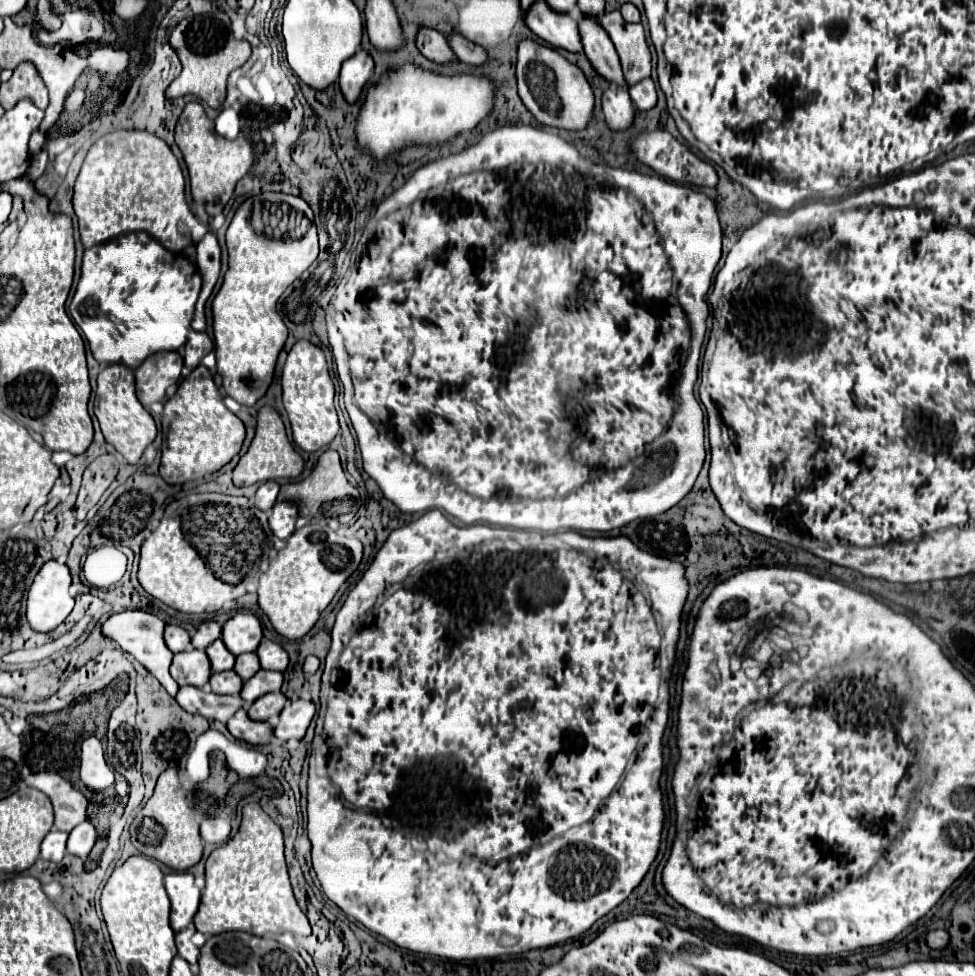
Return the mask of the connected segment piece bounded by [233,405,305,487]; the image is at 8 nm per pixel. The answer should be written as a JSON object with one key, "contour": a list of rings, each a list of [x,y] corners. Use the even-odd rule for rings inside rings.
{"contour":[[[265,405],[257,415],[257,433],[253,437],[253,443],[249,451],[241,457],[237,467],[233,469],[233,483],[237,487],[245,487],[269,479],[295,479],[301,475],[303,465],[305,465],[303,457],[293,449],[293,445],[287,439],[281,415],[271,405]]]}

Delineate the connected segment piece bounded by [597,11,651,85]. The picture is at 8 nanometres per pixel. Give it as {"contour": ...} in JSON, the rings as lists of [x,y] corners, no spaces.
{"contour":[[[619,11],[603,13],[597,19],[601,19],[601,27],[609,33],[621,65],[623,75],[629,85],[639,83],[641,79],[651,75],[651,53],[645,41],[643,25],[641,23],[625,23]]]}

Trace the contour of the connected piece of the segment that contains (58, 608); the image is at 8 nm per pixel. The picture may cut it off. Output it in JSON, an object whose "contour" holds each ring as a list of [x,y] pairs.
{"contour":[[[47,561],[41,567],[27,599],[27,619],[35,631],[47,633],[67,619],[75,605],[69,587],[71,575],[67,565]]]}

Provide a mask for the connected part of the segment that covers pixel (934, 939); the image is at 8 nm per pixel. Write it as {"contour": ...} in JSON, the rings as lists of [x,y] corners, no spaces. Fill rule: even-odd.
{"contour":[[[945,929],[939,931],[929,931],[927,933],[927,945],[933,949],[943,949],[949,943],[949,933]]]}

